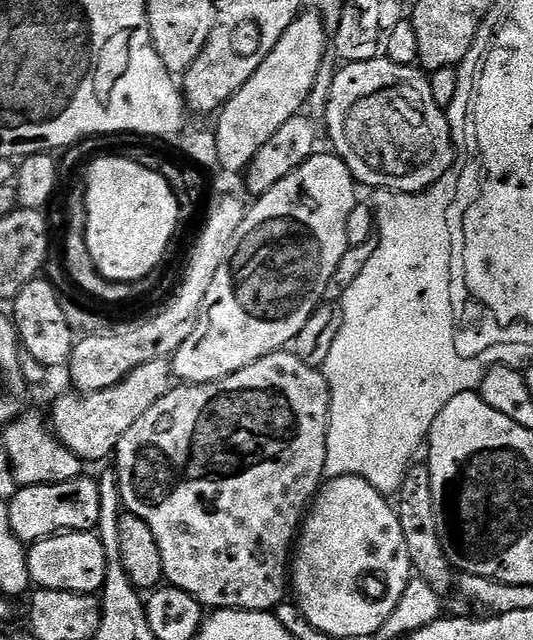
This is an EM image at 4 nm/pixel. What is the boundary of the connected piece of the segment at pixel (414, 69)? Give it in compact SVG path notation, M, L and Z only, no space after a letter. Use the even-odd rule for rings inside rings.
M389 58L374 59L373 61L361 61L360 63L349 63L340 66L335 80L331 83L331 92L327 95L327 131L331 134L331 143L334 154L343 160L344 165L351 170L351 175L360 184L368 183L371 189L386 189L389 191L425 191L432 187L435 182L442 178L447 170L454 165L455 145L451 137L450 121L448 112L433 101L433 89L430 78L418 66L397 65Z

